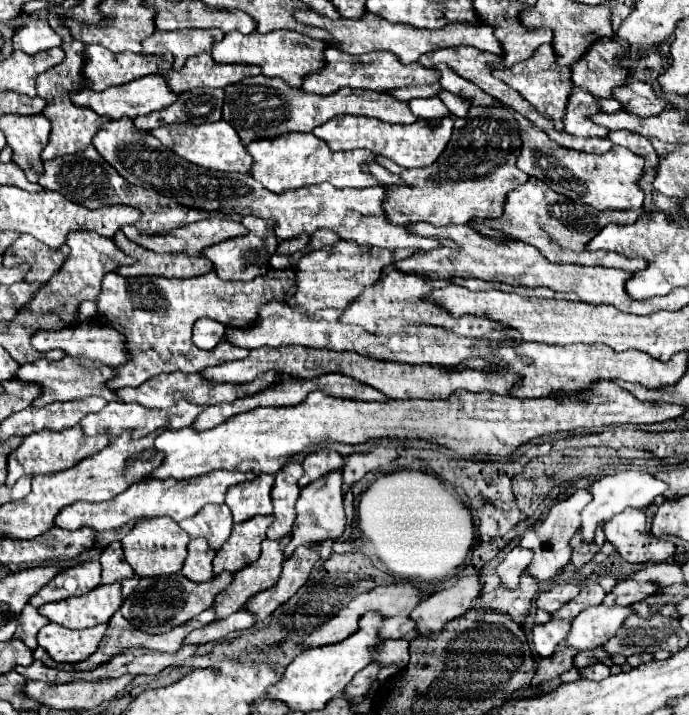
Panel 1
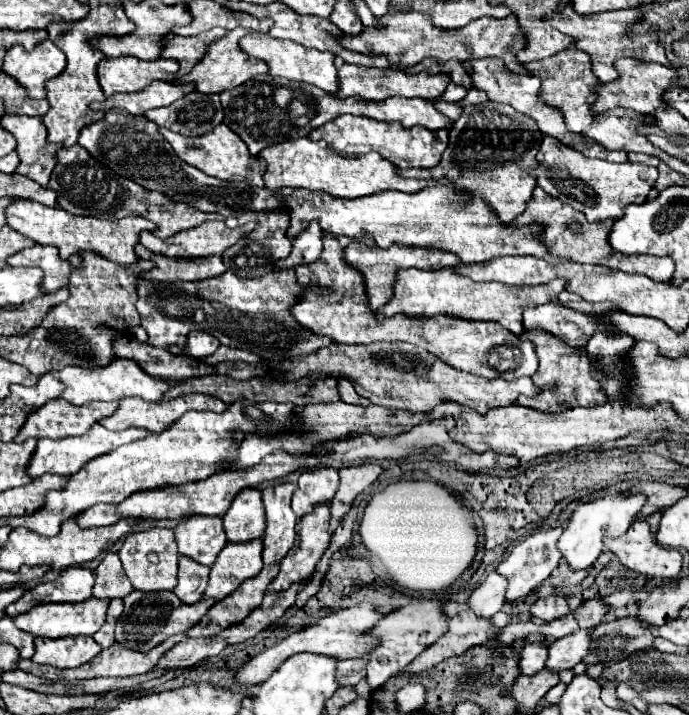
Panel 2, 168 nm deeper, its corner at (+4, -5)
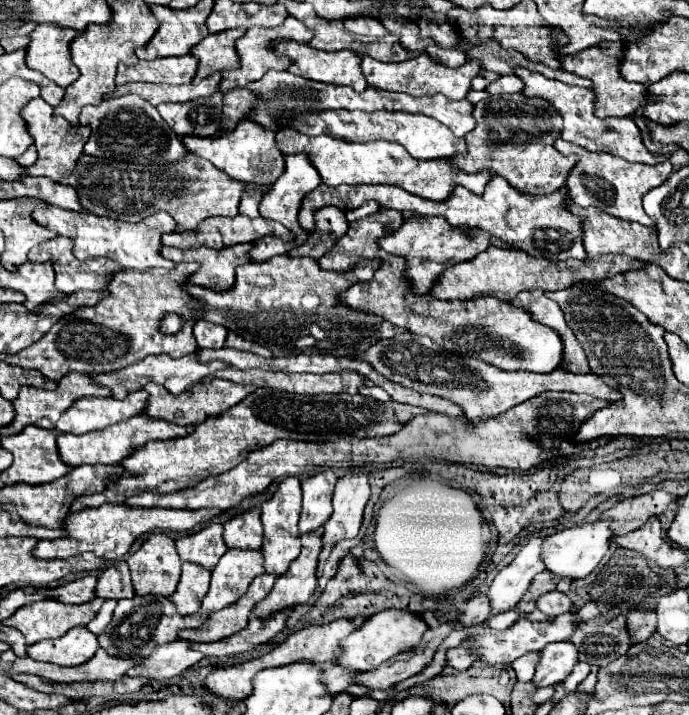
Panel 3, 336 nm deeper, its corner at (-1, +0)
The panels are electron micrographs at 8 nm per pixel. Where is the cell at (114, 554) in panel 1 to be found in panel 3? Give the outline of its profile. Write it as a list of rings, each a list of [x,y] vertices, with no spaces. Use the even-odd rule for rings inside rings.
[[[125,561],[107,567],[97,581],[95,595],[101,599],[131,599],[135,591],[131,587],[131,575]]]

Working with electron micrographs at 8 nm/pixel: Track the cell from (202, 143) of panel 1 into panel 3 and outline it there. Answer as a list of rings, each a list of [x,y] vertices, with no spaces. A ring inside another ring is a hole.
[[[243,121],[237,123],[235,131],[227,131],[221,137],[181,137],[187,151],[195,153],[211,161],[219,171],[223,171],[231,179],[239,179],[241,183],[259,183],[259,185],[273,185],[285,171],[285,161],[281,151],[275,145],[275,131],[263,129],[257,123]]]

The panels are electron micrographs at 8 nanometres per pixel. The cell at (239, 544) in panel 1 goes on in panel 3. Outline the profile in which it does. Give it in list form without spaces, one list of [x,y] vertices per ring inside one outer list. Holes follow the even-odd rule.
[[[229,549],[211,573],[209,593],[203,597],[201,613],[209,615],[235,603],[249,587],[249,583],[263,573],[261,551]]]

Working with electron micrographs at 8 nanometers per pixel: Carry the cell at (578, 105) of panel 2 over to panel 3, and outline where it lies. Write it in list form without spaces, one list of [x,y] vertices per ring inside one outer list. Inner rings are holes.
[[[603,41],[595,47],[589,47],[581,53],[561,57],[561,67],[569,73],[581,75],[585,79],[593,81],[593,93],[595,93],[595,115],[599,119],[607,117],[629,117],[633,115],[641,105],[647,103],[645,87],[641,83],[629,83],[619,77],[619,59],[621,59],[621,43],[619,41]]]

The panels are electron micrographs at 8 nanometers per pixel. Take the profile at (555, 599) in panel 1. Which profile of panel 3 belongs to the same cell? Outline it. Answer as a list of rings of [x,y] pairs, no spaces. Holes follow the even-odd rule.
[[[557,589],[545,593],[537,599],[537,609],[543,611],[545,615],[549,615],[549,617],[557,617],[561,613],[567,613],[571,609],[571,605],[573,605],[571,599]]]

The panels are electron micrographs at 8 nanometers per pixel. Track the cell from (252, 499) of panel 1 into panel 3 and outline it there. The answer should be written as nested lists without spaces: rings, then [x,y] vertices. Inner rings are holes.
[[[251,507],[249,511],[231,517],[225,523],[225,545],[231,549],[259,549],[263,541],[263,525],[259,523],[261,507]]]

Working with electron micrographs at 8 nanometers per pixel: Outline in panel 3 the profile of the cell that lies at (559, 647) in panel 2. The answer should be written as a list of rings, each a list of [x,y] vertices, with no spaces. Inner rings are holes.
[[[571,641],[549,643],[541,651],[541,659],[533,677],[537,687],[547,687],[563,681],[577,663],[577,647]]]

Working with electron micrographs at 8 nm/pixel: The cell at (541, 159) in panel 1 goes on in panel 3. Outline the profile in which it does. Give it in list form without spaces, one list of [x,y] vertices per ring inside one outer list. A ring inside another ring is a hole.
[[[557,139],[555,149],[561,155],[579,155],[579,163],[571,169],[571,175],[567,177],[565,189],[569,193],[571,203],[577,203],[581,207],[599,207],[603,213],[615,215],[617,219],[637,221],[641,225],[653,227],[653,219],[647,217],[647,213],[641,207],[641,197],[651,191],[653,187],[659,187],[673,171],[669,161],[657,163],[657,165],[643,165],[643,163],[629,163],[609,153],[591,153],[575,143]]]

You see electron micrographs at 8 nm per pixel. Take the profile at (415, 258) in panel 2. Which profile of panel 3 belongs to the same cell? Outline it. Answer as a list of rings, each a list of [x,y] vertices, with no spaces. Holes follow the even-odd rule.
[[[409,217],[403,219],[403,225],[393,231],[387,237],[381,237],[377,245],[385,249],[387,253],[393,253],[397,257],[403,257],[407,263],[407,281],[411,283],[411,291],[415,295],[423,295],[429,291],[429,287],[435,283],[435,279],[451,265],[469,261],[477,253],[485,251],[493,243],[491,235],[487,231],[475,231],[475,229],[453,229],[447,225],[443,217]]]

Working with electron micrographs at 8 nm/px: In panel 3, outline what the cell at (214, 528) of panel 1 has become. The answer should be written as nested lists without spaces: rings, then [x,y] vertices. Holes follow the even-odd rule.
[[[211,523],[197,533],[179,537],[177,551],[181,561],[193,561],[207,569],[213,569],[219,557],[227,551],[227,545],[223,543],[223,525]]]

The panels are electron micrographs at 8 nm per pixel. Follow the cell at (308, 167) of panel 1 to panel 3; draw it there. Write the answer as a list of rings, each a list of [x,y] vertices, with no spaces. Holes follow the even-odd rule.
[[[283,129],[277,133],[277,147],[283,155],[305,153],[311,165],[319,171],[321,181],[329,187],[337,185],[399,185],[401,189],[431,199],[431,201],[445,201],[453,189],[453,185],[463,185],[473,193],[483,193],[487,181],[493,177],[489,171],[479,173],[463,173],[453,169],[447,159],[433,159],[433,161],[417,161],[413,159],[399,143],[389,141],[371,141],[371,143],[347,143],[329,135],[319,137],[305,137],[295,129]]]

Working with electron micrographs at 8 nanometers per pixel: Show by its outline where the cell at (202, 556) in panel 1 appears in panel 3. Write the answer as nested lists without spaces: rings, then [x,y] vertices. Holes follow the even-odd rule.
[[[187,561],[183,563],[181,581],[175,593],[169,597],[177,605],[177,611],[181,615],[193,615],[199,611],[201,601],[209,591],[209,579],[211,579],[211,571],[207,571],[205,567]]]

